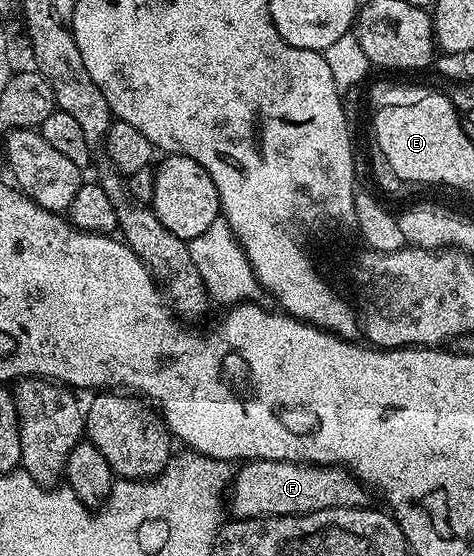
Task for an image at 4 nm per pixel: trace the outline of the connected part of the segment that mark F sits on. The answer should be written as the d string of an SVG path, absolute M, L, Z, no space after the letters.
M251 460L237 469L229 485L228 512L231 512L231 517L240 520L255 520L261 516L303 516L325 508L360 508L367 503L366 492L367 485L341 466L299 464L297 460Z

